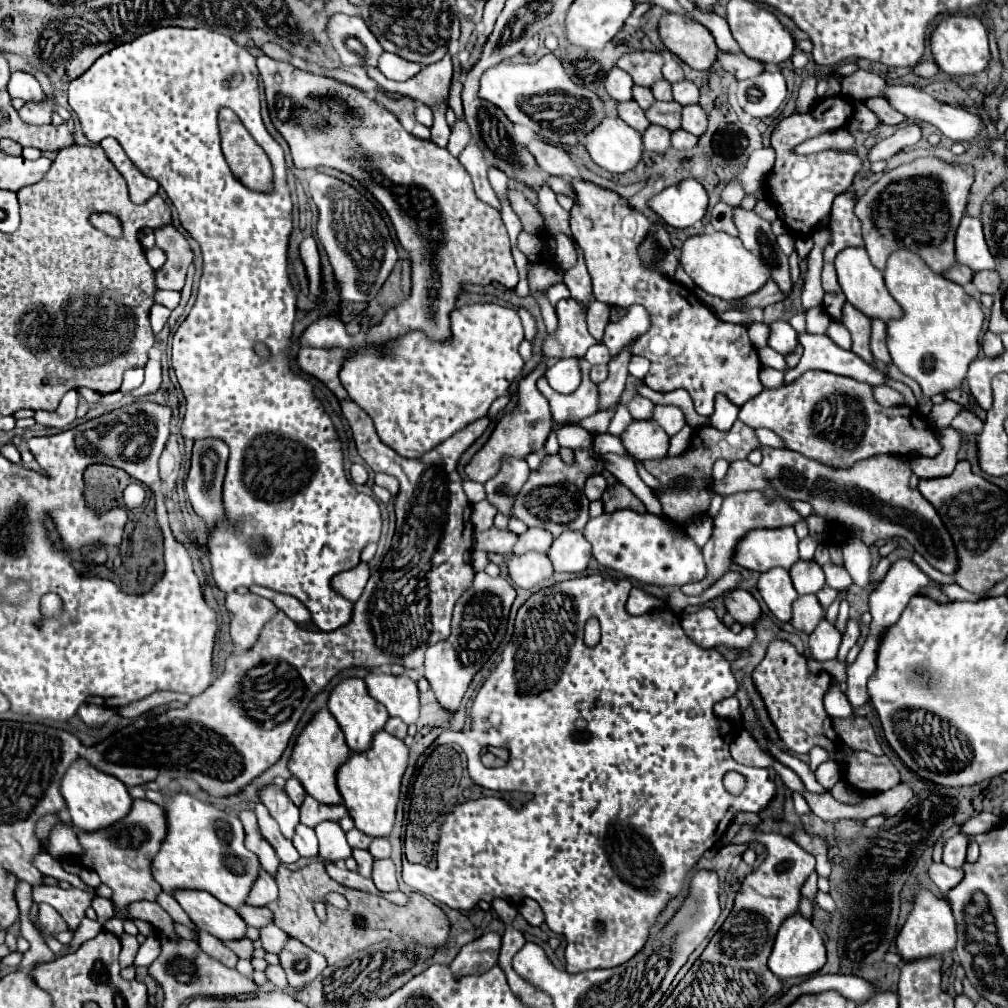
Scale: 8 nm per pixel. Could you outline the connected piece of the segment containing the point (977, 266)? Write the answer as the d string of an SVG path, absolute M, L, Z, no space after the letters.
M969 215L963 217L955 237L955 255L959 263L975 271L995 269L995 259L987 247L981 219L975 219Z

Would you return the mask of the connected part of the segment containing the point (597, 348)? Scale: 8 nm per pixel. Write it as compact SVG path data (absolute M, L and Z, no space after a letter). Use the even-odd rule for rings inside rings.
M599 343L599 345L593 345L587 353L585 353L585 359L591 363L591 365L601 365L601 363L607 363L611 359L609 355L609 349L605 347L605 343Z

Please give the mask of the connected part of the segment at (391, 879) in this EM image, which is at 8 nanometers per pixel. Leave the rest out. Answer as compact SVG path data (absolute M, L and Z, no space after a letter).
M391 859L375 861L373 865L373 881L379 891L397 891L397 875L395 875L395 865Z

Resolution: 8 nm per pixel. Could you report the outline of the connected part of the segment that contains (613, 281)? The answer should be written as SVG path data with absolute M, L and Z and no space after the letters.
M569 179L569 185L575 193L569 227L583 249L585 265L593 279L593 295L611 307L639 303L651 315L651 329L633 343L633 355L643 355L651 361L651 369L643 379L645 385L655 391L689 391L695 411L707 417L713 413L717 393L727 395L735 405L743 405L761 393L761 361L749 341L747 327L717 319L691 289L643 269L637 245L647 235L647 229L651 229L651 223L639 211L625 205L621 195L587 179Z

